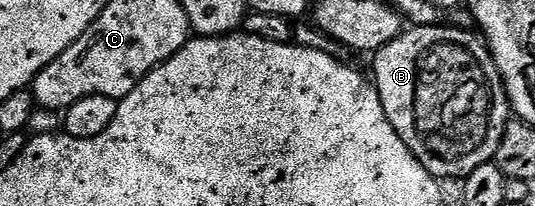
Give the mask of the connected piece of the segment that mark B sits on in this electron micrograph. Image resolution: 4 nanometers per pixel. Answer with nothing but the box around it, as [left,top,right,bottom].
[373,24,511,180]

